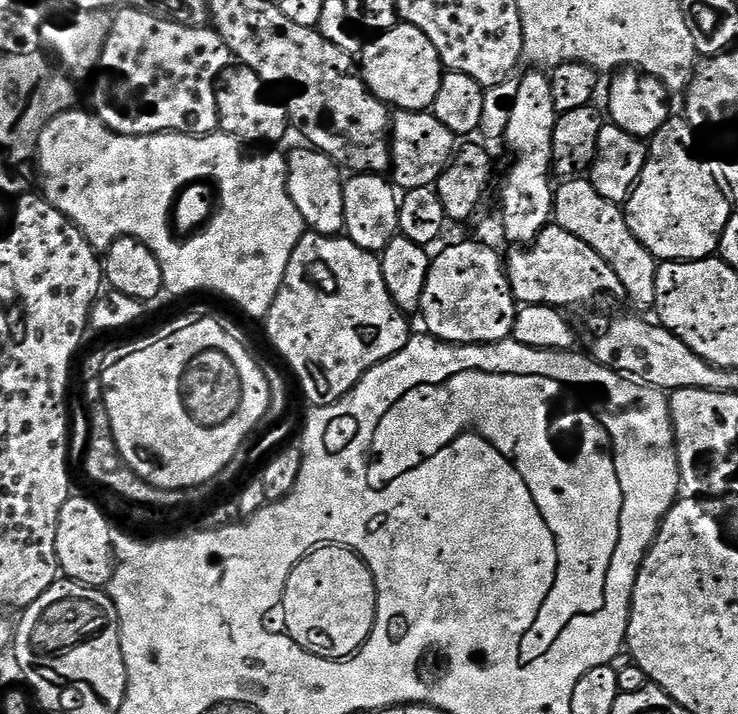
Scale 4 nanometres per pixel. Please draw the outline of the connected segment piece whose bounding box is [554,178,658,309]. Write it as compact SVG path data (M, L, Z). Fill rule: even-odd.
M568 178L564 184L555 189L554 192L554 222L562 230L574 234L590 250L596 251L618 274L618 282L622 282L624 296L632 299L640 308L651 309L656 303L658 294L658 282L656 281L656 269L658 261L655 256L634 238L630 226L624 217L624 209L619 204L606 202L598 190L594 190L591 179L588 178Z

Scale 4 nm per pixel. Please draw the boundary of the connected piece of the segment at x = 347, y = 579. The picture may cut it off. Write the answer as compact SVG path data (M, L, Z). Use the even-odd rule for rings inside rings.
M316 540L288 568L284 588L280 588L280 600L272 608L262 610L260 628L268 636L288 640L292 648L304 652L304 656L312 656L312 660L348 664L348 656L355 656L370 638L377 610L378 586L367 557L359 554L354 546Z

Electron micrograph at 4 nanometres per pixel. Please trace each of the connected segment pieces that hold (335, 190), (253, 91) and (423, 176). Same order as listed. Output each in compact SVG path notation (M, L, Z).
M311 146L287 153L288 193L302 214L305 229L323 236L339 236L344 232L344 180L341 169L326 154Z
M229 66L216 79L216 105L218 106L219 131L226 136L248 144L276 146L287 132L290 132L288 112L279 99L271 100L269 89L254 70L243 66Z
M397 111L390 124L390 143L392 145L392 162L390 180L397 189L409 192L419 188L431 188L437 178L452 163L458 151L458 138L438 118L427 112Z

